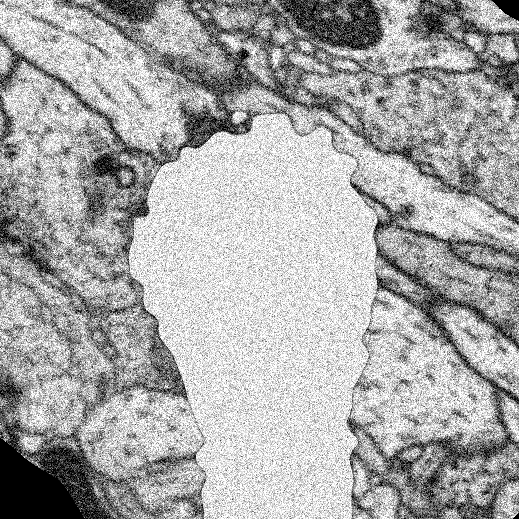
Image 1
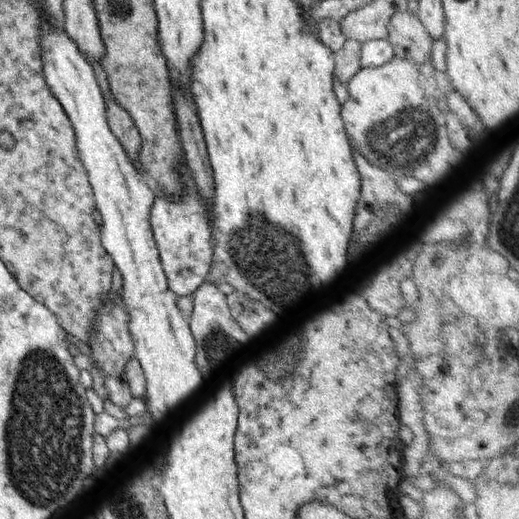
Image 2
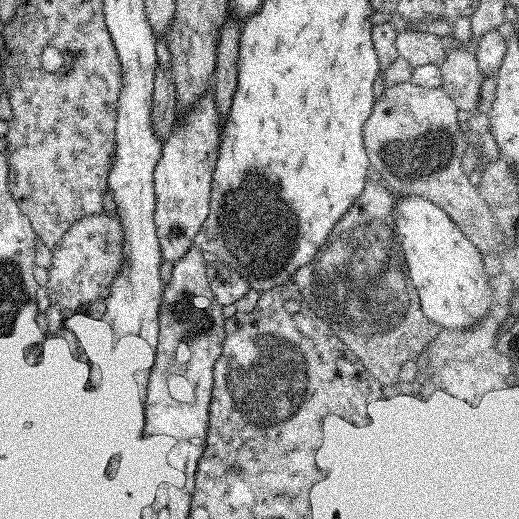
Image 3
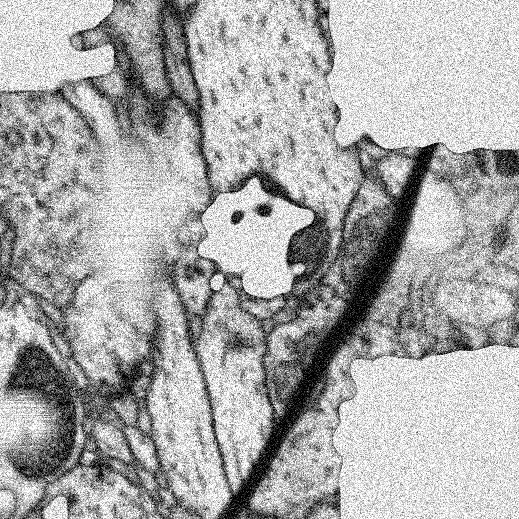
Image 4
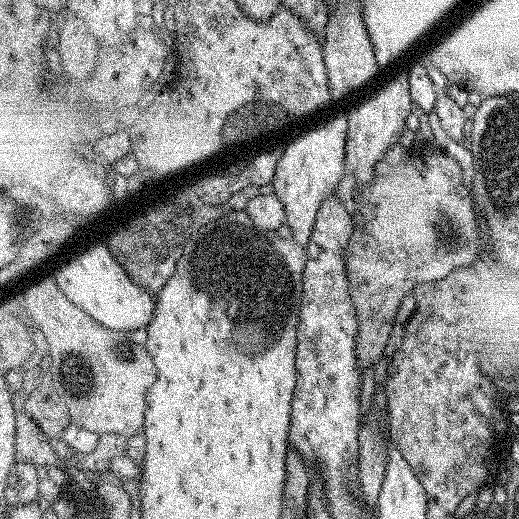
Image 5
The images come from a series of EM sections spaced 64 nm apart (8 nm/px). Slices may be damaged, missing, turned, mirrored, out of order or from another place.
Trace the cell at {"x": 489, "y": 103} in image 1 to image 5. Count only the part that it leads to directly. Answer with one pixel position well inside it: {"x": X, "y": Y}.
{"x": 444, "y": 417}

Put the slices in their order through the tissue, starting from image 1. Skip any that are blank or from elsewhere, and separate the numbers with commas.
1, 2, 3, 4, 5

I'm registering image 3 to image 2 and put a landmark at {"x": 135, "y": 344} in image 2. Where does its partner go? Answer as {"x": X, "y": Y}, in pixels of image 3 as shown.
{"x": 105, "y": 281}

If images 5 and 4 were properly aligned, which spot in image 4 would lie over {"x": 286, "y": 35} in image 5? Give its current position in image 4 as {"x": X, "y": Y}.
{"x": 287, "y": 487}

